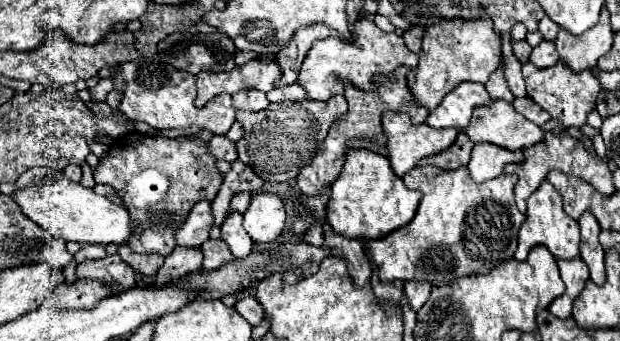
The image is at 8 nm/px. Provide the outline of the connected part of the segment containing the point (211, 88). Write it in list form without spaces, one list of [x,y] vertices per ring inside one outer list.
[[[249,61],[241,67],[235,67],[227,73],[199,73],[197,75],[197,99],[195,105],[203,107],[213,97],[221,93],[237,93],[243,89],[259,89],[271,91],[275,83],[281,79],[281,69],[277,63],[265,61]]]

